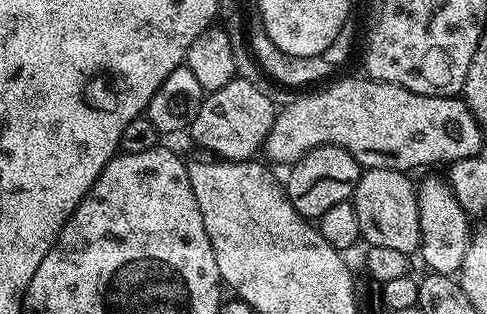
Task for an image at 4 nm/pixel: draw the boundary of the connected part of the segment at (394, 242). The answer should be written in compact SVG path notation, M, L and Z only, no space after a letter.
M389 168L364 169L360 173L355 185L353 205L357 212L359 233L368 247L394 248L408 256L418 251L421 240L419 195L416 183L411 183L407 178L410 177L404 171Z

